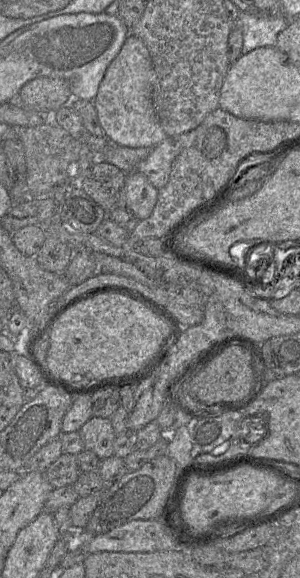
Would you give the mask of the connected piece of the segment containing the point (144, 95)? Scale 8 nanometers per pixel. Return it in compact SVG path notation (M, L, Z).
M129 34L120 52L109 64L93 100L100 125L110 143L129 148L153 148L168 137L153 104L153 73L146 45L140 38Z

